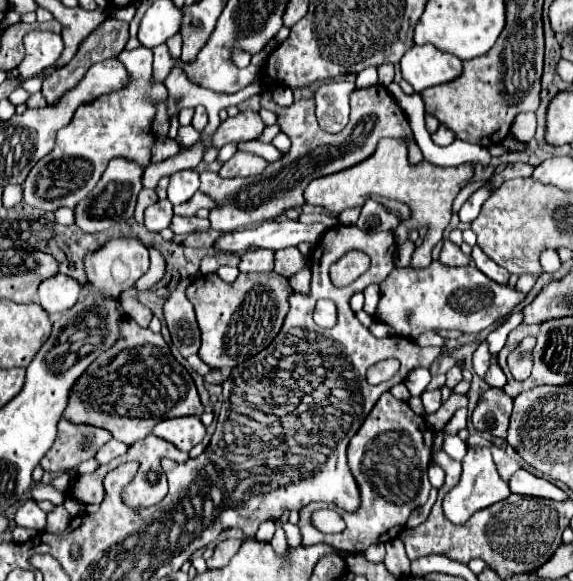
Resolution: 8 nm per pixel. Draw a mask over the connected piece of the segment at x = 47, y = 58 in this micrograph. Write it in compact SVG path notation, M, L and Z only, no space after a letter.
M32 31L24 39L26 57L18 65L20 77L32 77L44 67L50 67L58 61L64 47L52 47L52 35L44 31Z

